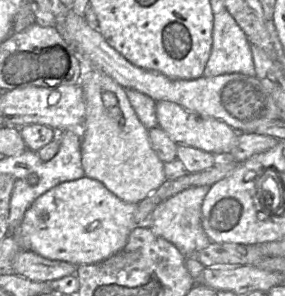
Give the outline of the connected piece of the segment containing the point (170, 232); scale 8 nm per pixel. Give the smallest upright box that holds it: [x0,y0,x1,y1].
[148,186,211,255]

